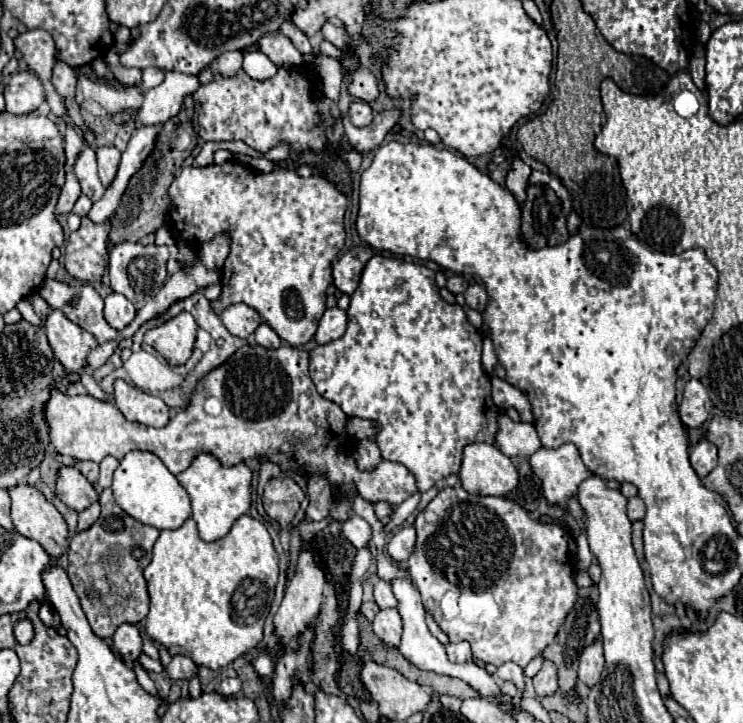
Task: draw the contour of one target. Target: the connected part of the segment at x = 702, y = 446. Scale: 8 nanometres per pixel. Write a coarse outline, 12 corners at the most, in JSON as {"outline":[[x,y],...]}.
{"outline":[[712,442],[690,450],[690,464],[704,478],[718,462]]}

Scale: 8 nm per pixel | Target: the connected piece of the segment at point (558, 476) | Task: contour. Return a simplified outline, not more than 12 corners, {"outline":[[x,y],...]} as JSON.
{"outline":[[574,444],[528,462],[548,504],[564,506],[592,474]]}

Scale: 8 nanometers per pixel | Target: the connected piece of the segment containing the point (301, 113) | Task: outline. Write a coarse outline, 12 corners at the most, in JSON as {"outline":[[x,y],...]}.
{"outline":[[298,70],[214,74],[192,98],[202,140],[322,152],[336,104]]}

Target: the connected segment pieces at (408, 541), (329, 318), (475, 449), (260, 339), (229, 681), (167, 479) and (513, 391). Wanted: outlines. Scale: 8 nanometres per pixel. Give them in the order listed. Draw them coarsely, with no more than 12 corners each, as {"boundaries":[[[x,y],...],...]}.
{"boundaries":[[[402,526],[392,534],[386,550],[392,560],[408,560],[416,532]],[[340,308],[324,312],[316,342],[328,344],[346,332],[348,314]],[[470,444],[458,476],[468,494],[506,496],[520,478],[490,444]],[[260,324],[254,340],[264,348],[282,344],[268,324]],[[226,678],[220,682],[222,696],[234,696],[240,690],[238,678]],[[152,452],[114,472],[116,504],[134,520],[178,530],[190,498]],[[492,378],[500,408],[516,408],[522,422],[534,422],[528,398],[508,382]]]}

